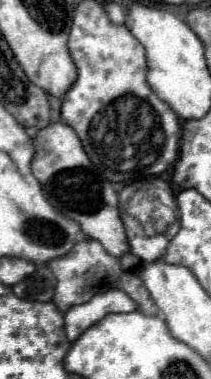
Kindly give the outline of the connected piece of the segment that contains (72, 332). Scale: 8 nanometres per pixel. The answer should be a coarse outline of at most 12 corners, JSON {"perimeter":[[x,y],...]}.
{"perimeter":[[114,288],[64,312],[68,340],[110,312],[134,312],[138,304]]}

